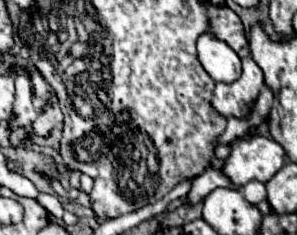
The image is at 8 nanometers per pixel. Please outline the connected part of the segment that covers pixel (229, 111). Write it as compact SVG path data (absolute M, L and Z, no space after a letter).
M242 58L242 76L232 84L216 84L212 106L226 118L242 118L252 110L262 86L264 76L260 66L252 58Z

